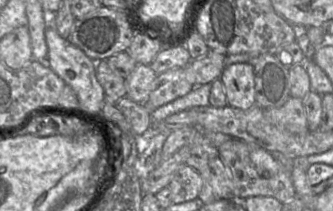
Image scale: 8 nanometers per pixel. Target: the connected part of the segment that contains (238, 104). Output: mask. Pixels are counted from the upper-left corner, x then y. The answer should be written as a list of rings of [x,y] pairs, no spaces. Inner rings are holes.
[[[251,63],[225,66],[219,80],[224,85],[229,106],[246,110],[255,105],[255,74]]]

